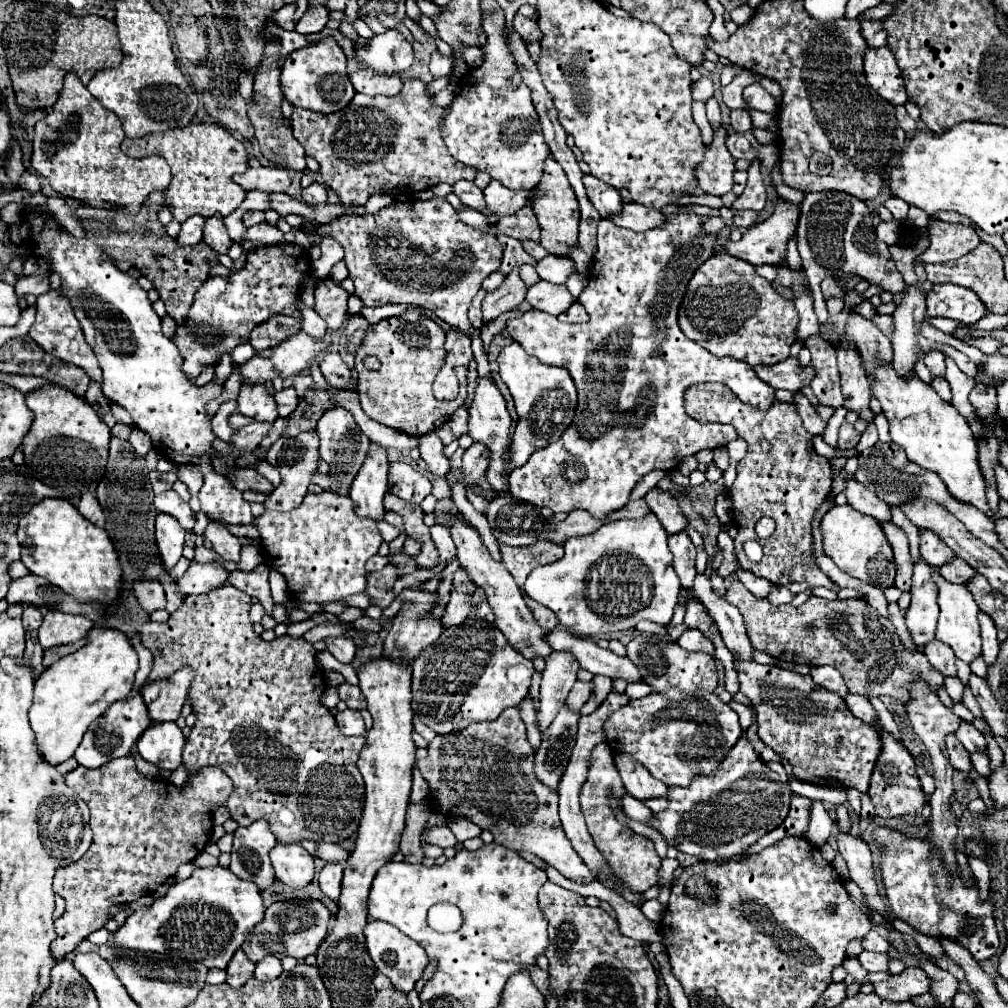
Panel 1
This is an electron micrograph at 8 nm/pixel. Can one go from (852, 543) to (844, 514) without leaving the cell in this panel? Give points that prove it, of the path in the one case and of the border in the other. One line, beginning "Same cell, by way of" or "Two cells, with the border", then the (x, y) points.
Same cell, by way of (841, 529)

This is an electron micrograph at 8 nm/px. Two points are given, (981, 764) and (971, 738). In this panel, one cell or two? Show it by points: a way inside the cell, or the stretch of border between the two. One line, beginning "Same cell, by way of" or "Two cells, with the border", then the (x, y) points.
Two cells, with the border (971, 754), (977, 752), (985, 752), (985, 754), (988, 756)

